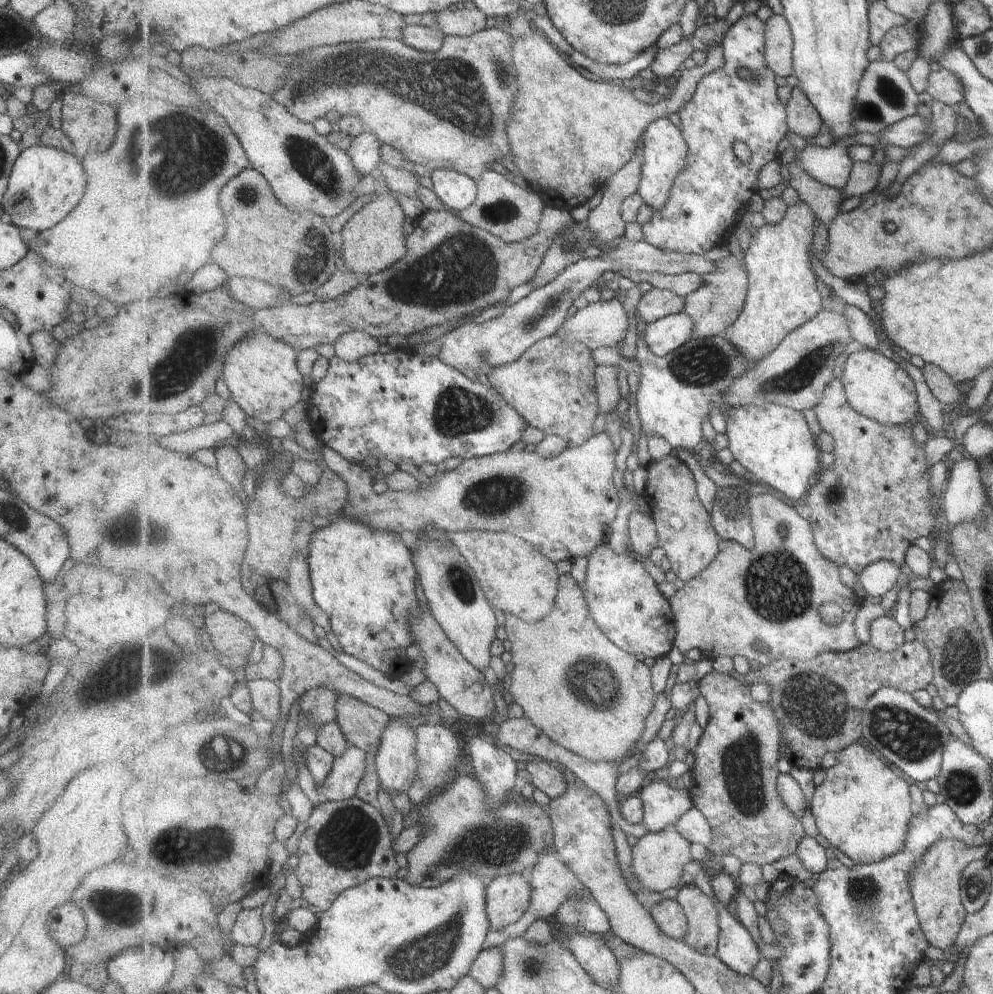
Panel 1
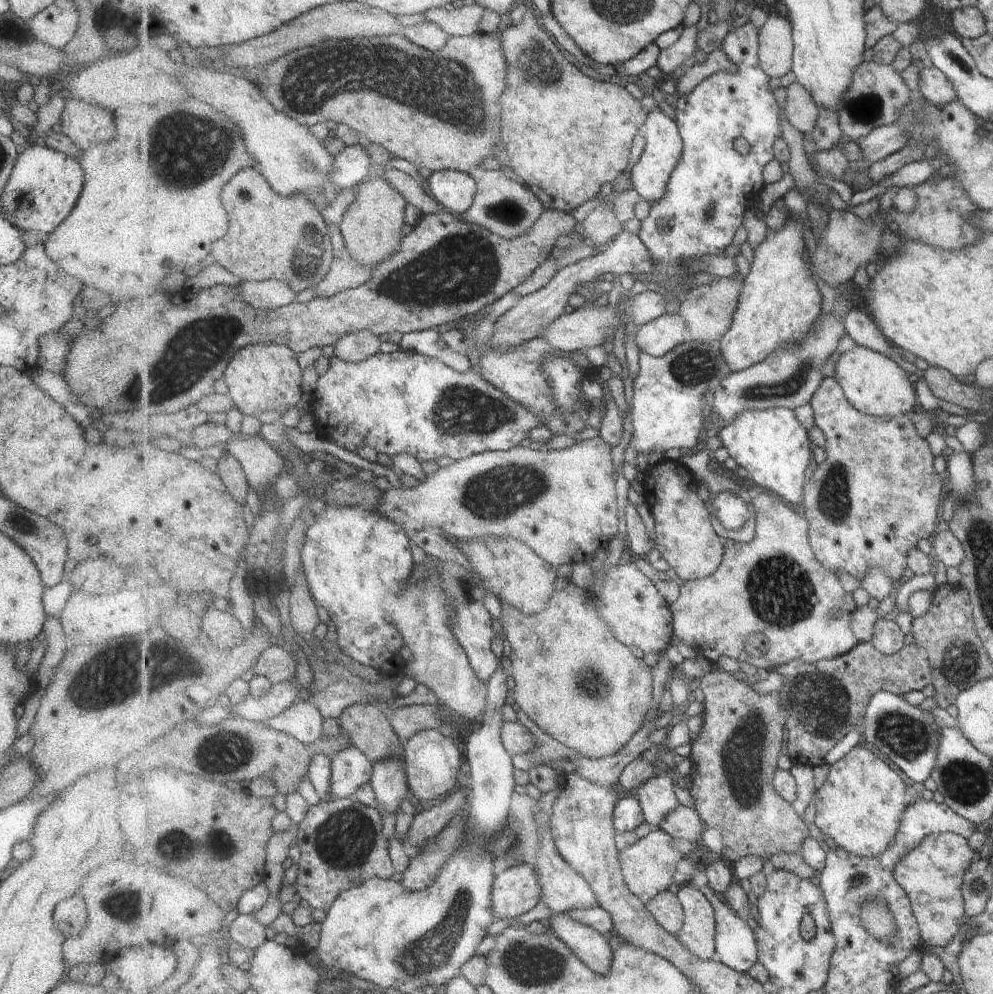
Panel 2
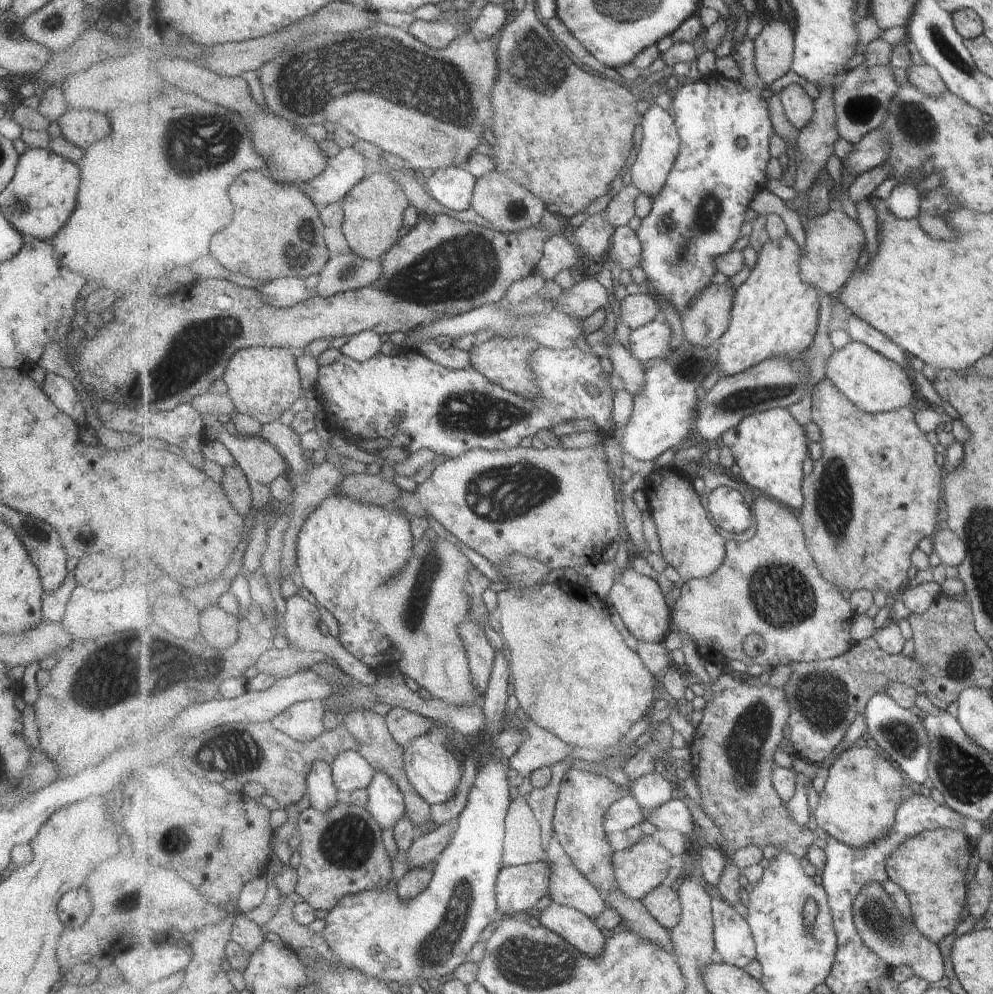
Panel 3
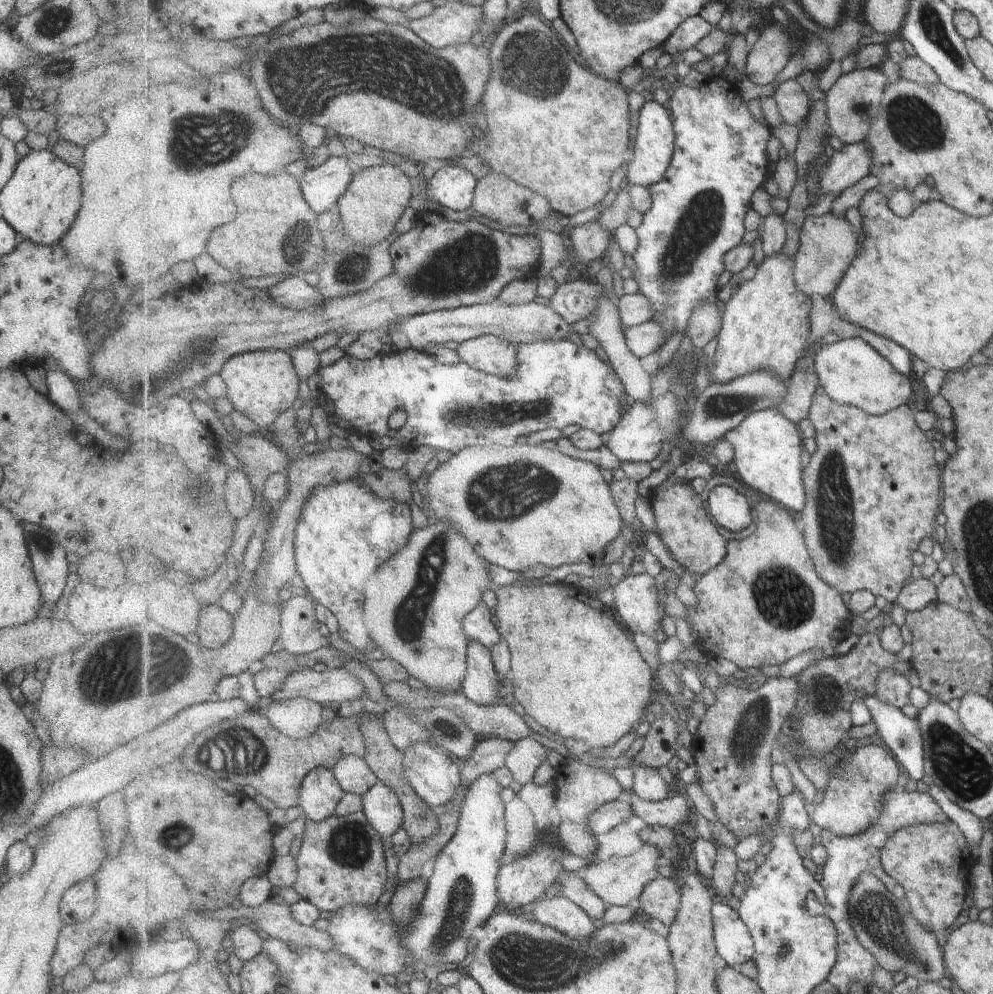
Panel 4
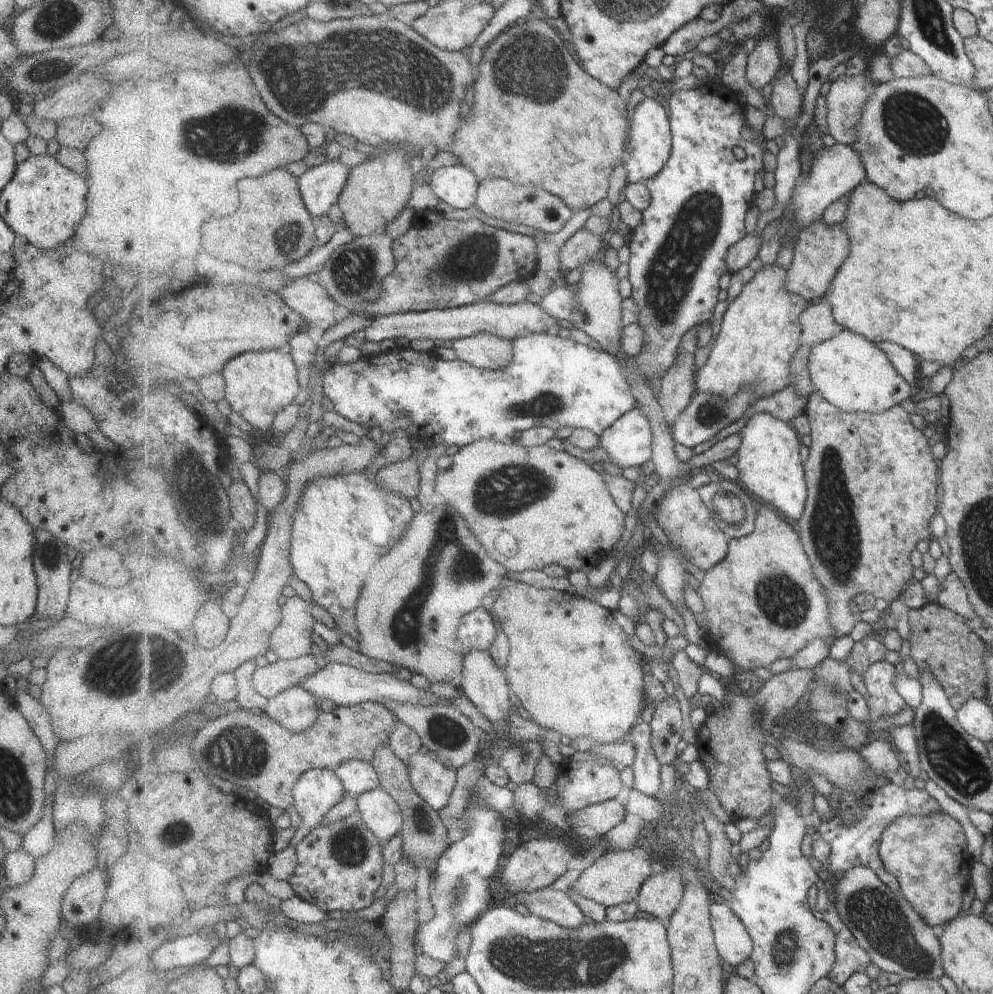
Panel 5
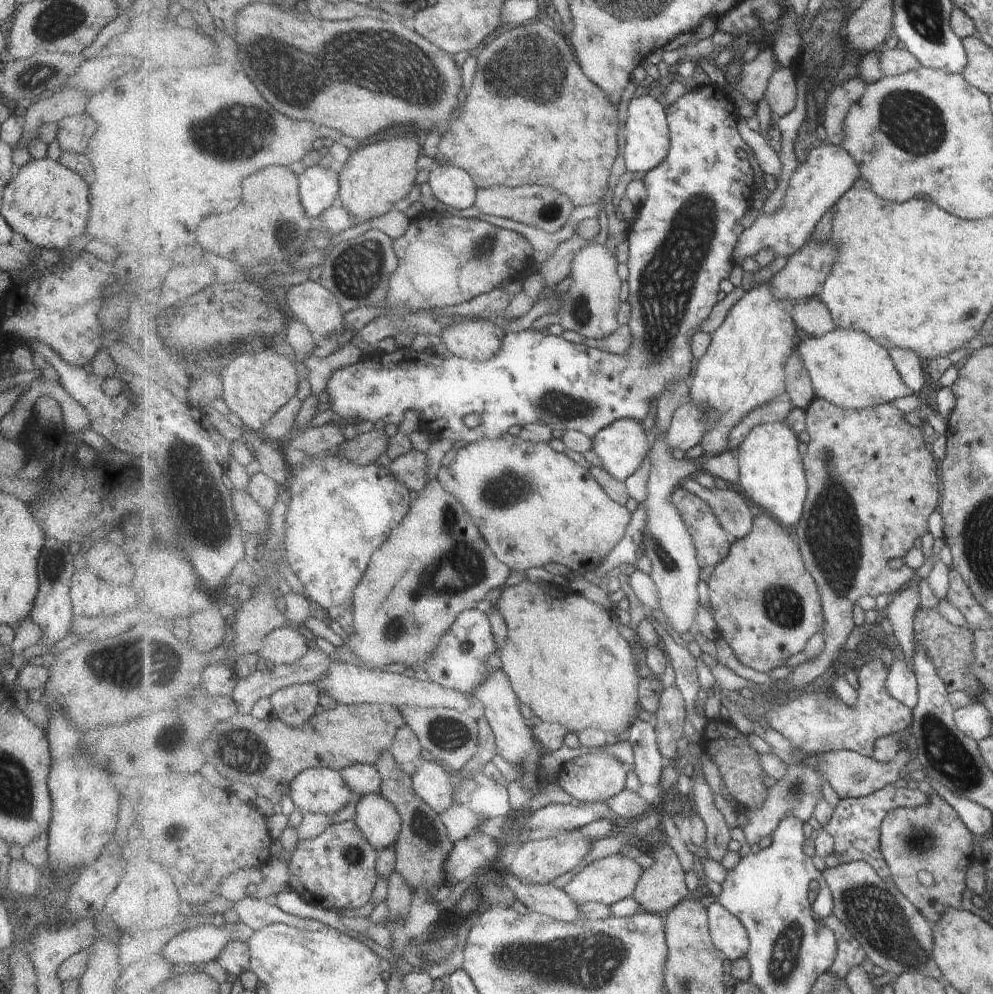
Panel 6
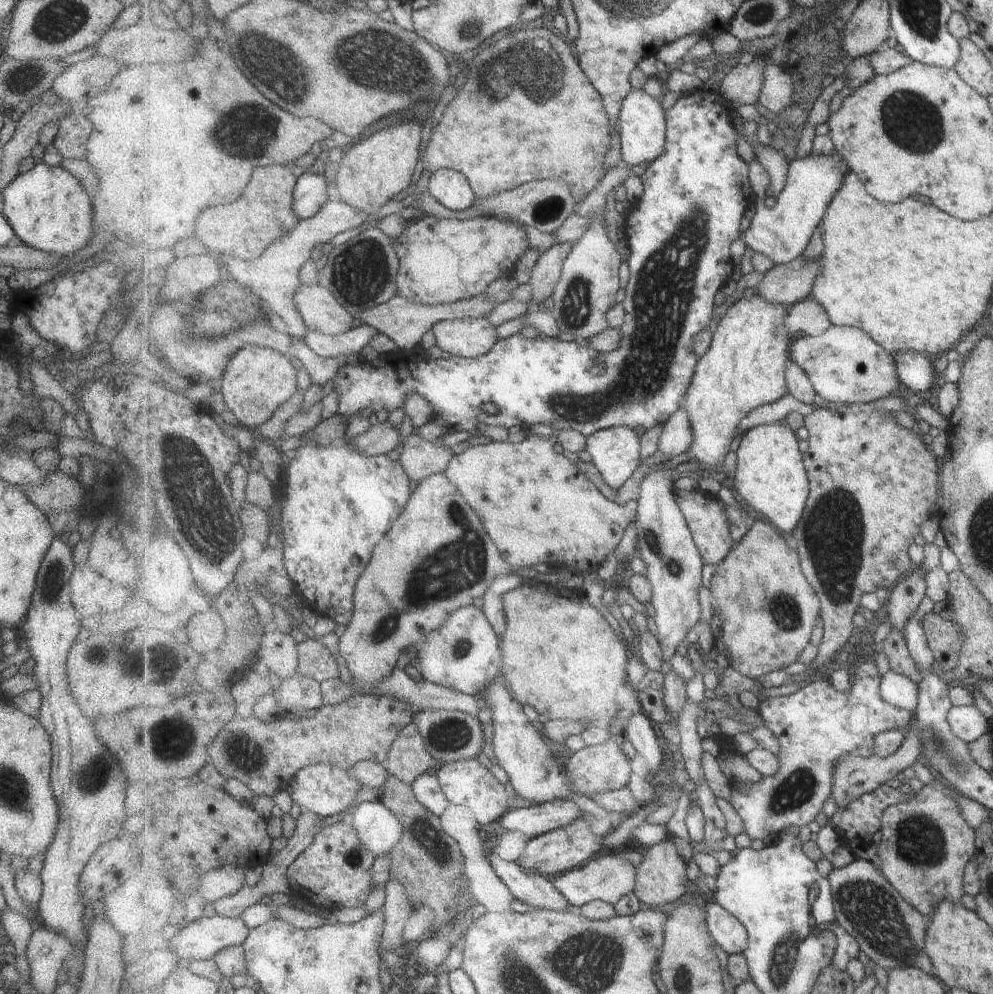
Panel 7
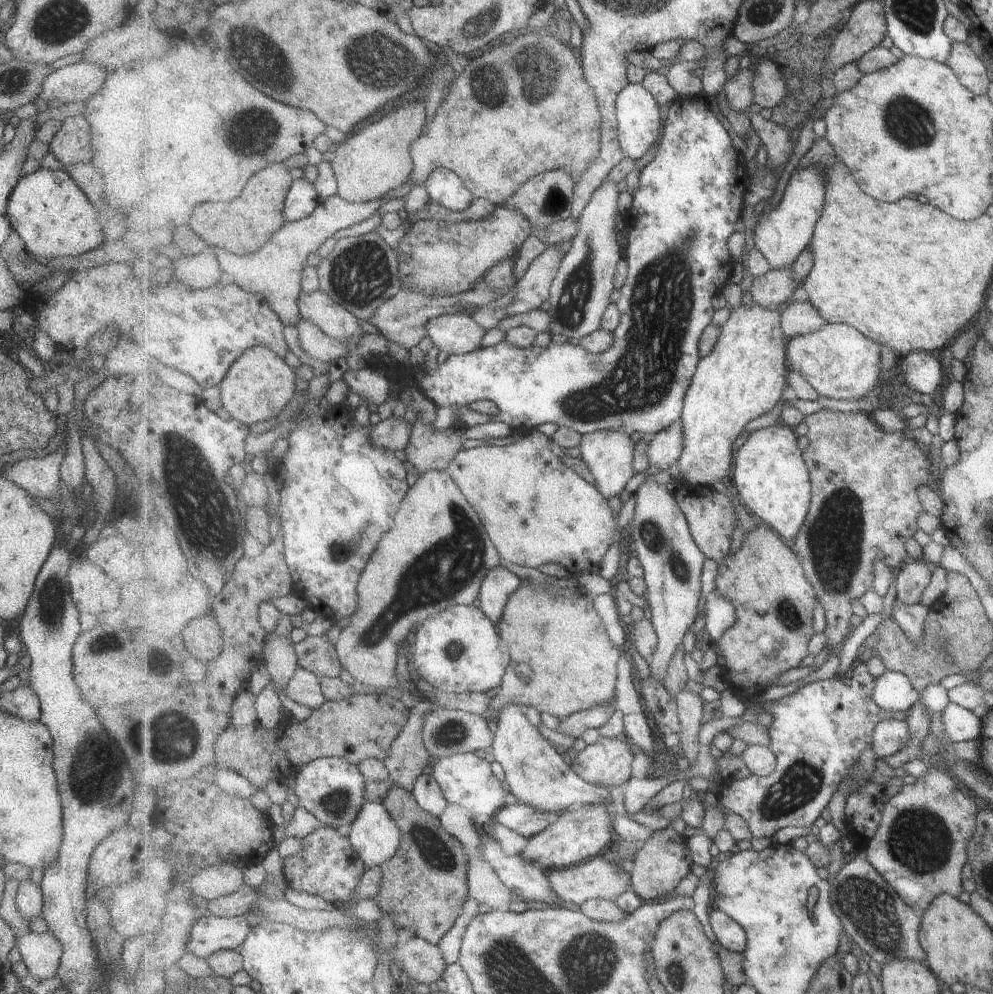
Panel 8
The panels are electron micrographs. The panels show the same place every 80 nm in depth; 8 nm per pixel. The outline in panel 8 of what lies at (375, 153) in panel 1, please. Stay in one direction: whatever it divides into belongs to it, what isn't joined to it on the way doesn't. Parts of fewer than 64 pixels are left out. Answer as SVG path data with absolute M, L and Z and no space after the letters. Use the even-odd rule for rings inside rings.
M304 177L295 179L286 200L284 210L286 222L310 217L321 201L322 198L313 180L305 180Z

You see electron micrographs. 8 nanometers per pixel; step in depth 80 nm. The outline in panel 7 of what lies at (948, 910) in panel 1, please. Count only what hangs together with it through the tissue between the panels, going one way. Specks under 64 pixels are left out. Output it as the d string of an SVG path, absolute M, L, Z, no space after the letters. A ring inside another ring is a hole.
M933 780L914 799L890 806L882 816L881 873L927 918L935 914L941 901L959 903L963 866L967 854L973 854L973 829L965 824L950 792L943 782Z

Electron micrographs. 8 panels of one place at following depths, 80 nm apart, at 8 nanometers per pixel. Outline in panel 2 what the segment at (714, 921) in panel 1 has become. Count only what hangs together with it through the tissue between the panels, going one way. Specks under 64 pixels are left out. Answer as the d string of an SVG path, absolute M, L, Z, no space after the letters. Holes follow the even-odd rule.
M691 882L681 885L677 896L686 915L685 925L677 934L679 942L691 950L691 954L712 960L717 954L717 926L710 900Z

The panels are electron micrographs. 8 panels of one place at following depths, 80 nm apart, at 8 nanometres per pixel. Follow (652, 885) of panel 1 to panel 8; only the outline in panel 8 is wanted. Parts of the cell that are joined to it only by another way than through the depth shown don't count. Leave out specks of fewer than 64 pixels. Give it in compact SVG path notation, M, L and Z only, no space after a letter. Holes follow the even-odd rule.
M603 855L589 859L588 861L547 872L547 876L561 902L571 902L581 906L584 902L597 899L616 901L619 896L632 890L632 873L626 871L621 865L609 861Z

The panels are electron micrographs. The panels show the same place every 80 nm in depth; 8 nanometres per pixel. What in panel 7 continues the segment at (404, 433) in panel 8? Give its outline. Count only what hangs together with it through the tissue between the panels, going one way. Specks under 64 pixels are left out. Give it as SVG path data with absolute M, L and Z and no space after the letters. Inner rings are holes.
M377 422L361 435L352 438L352 444L366 457L387 455L397 448L399 441L398 429L394 430L387 422Z

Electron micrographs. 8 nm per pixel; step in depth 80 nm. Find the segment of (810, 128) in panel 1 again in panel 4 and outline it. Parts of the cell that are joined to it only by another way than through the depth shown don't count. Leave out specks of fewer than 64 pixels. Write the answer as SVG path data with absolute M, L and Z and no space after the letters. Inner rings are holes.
M795 79L779 84L773 98L778 102L781 114L787 123L799 127L803 126L803 122L807 122L812 107L803 86Z

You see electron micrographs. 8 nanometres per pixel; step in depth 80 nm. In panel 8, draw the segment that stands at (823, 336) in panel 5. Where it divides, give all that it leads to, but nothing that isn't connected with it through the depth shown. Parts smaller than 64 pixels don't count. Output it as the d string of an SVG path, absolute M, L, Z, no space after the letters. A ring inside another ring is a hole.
M799 298L782 313L782 329L787 341L820 331L828 322L809 300Z

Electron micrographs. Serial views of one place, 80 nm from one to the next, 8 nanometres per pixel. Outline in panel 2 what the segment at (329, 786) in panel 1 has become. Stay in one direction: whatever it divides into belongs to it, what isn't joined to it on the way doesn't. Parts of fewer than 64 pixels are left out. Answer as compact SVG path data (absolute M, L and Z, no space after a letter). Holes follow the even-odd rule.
M353 744L347 746L332 758L330 788L333 798L353 798L361 785L372 782L373 776L374 764L365 753Z

